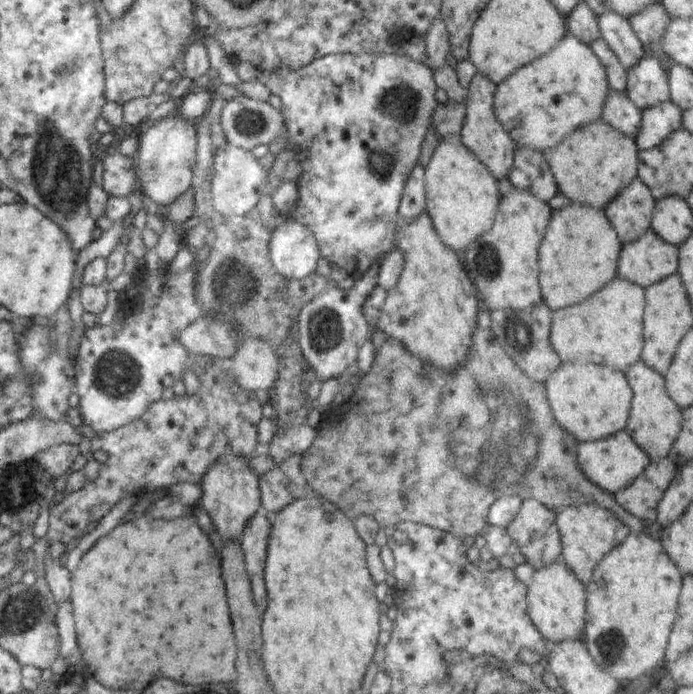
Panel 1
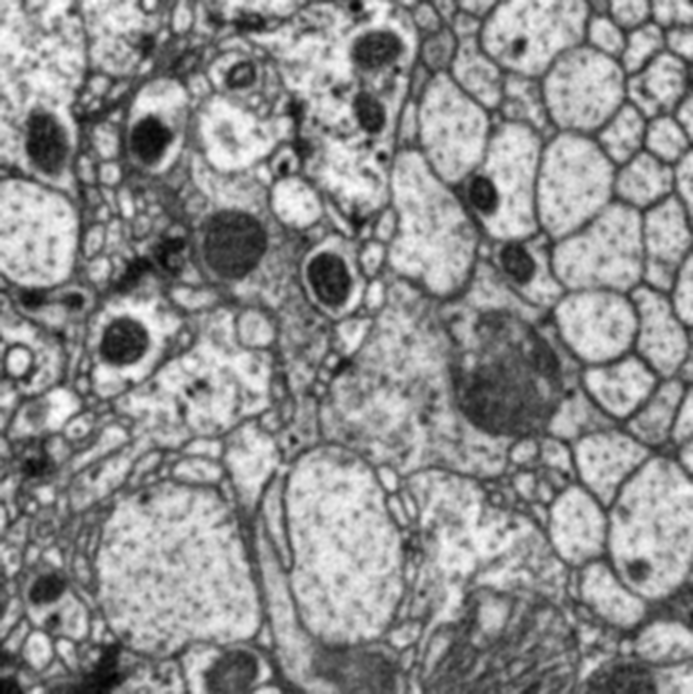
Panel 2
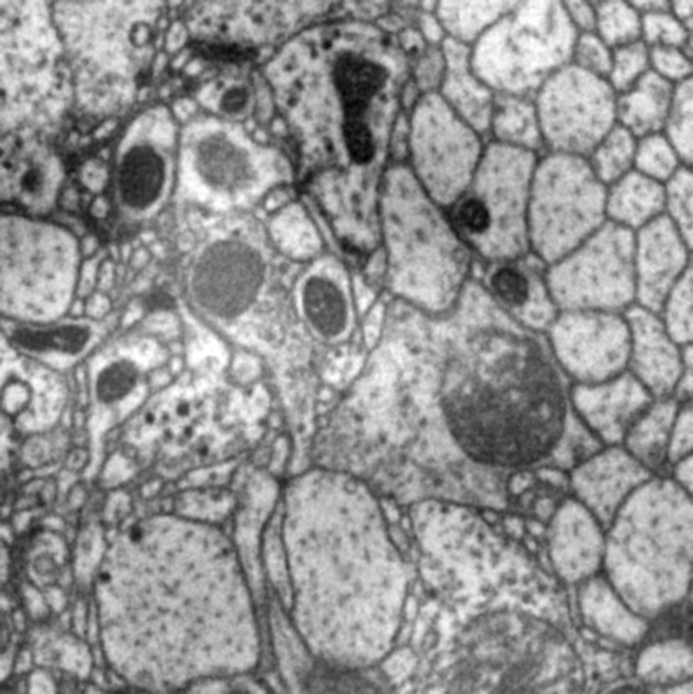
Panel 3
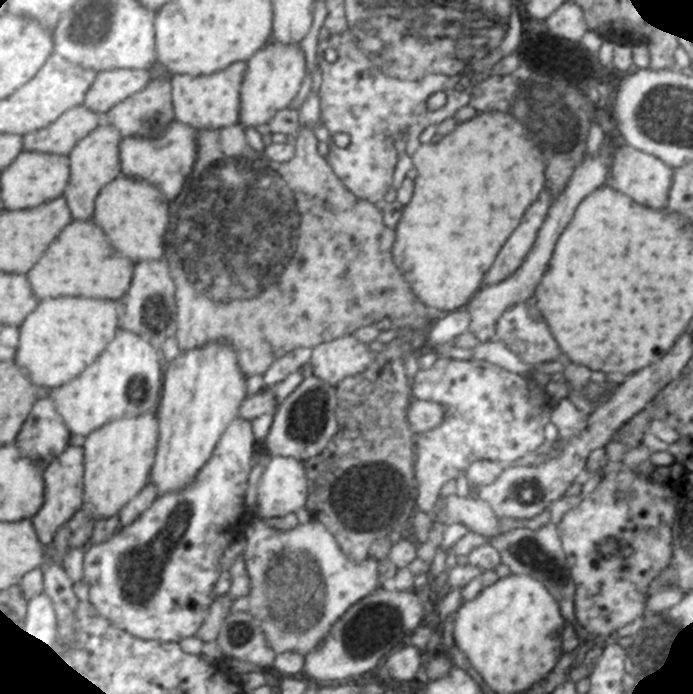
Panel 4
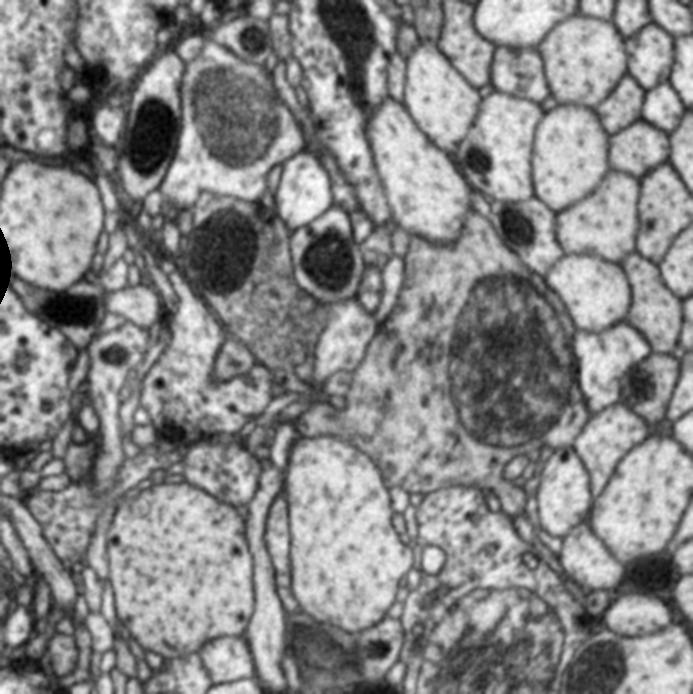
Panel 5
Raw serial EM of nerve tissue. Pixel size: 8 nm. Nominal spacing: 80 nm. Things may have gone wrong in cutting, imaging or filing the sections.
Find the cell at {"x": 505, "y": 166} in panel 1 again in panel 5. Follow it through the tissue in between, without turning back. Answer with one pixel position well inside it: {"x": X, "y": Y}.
{"x": 471, "y": 55}

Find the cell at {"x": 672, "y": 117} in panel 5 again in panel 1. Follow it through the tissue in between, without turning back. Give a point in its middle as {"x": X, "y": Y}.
{"x": 673, "y": 220}

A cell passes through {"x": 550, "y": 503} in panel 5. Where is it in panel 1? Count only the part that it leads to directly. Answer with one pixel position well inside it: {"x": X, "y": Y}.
{"x": 557, "y": 602}

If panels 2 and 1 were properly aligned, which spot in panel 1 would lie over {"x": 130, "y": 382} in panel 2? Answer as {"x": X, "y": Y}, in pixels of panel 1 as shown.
{"x": 120, "y": 415}

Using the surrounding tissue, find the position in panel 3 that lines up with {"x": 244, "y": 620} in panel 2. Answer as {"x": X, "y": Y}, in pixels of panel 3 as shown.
{"x": 244, "y": 652}

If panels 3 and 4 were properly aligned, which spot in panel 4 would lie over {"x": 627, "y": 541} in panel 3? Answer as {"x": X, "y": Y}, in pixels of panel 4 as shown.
{"x": 236, "y": 37}

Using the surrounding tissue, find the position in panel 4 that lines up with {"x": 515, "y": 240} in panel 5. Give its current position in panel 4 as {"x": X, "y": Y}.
{"x": 164, "y": 311}

